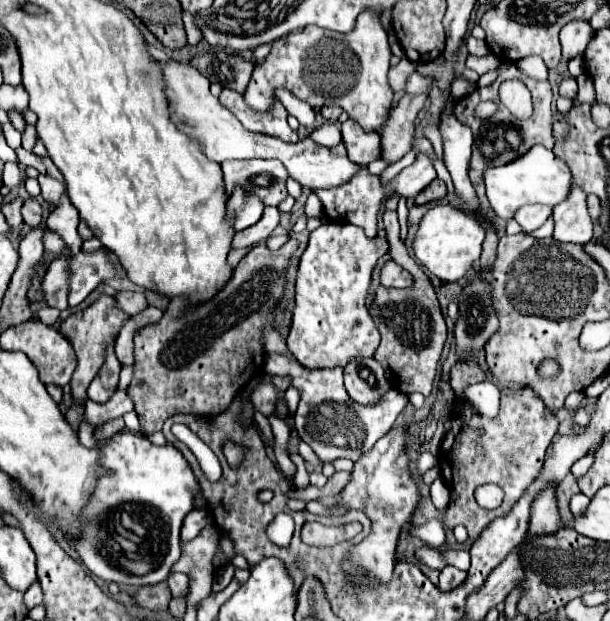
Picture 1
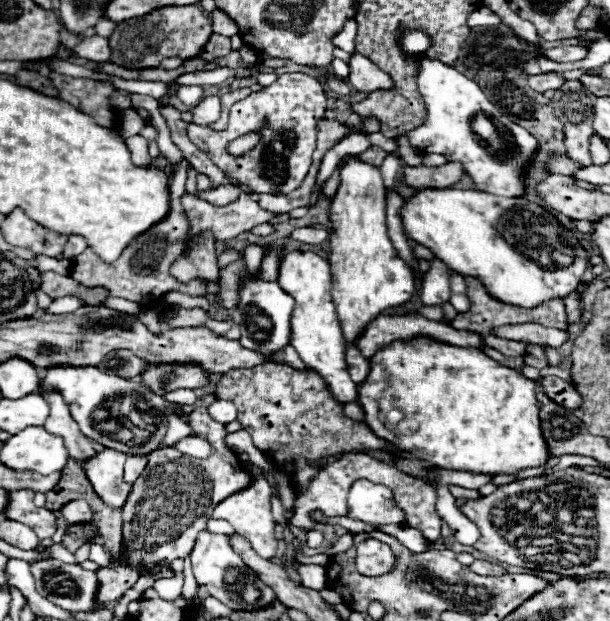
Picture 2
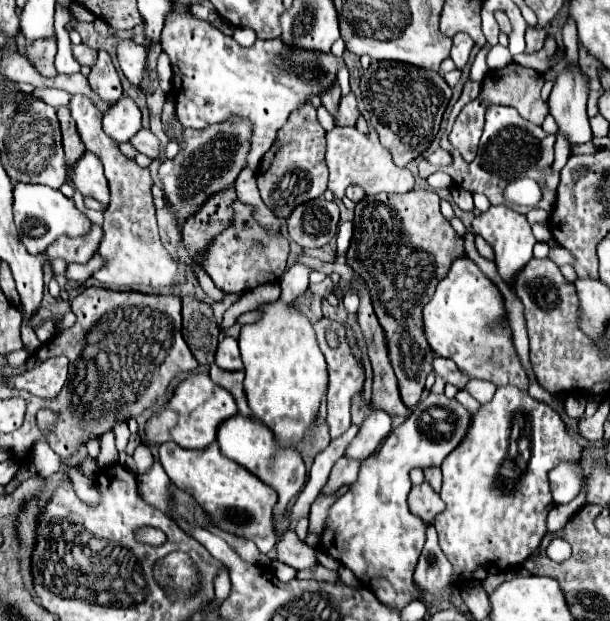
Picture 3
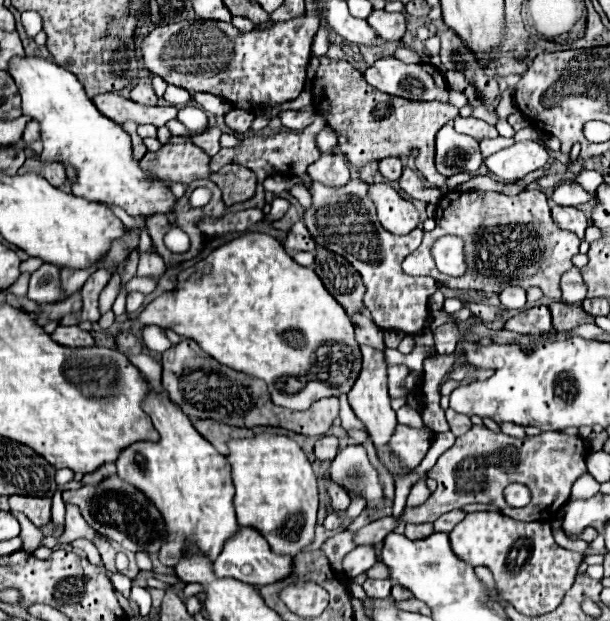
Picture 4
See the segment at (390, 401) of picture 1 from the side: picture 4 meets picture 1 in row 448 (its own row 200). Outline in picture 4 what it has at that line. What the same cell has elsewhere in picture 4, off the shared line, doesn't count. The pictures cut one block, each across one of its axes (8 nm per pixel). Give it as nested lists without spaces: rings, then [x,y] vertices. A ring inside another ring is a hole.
[[[350,180],[342,188],[328,188],[320,182],[312,182],[312,208],[304,214],[304,224],[308,226],[316,244],[344,256],[362,276],[366,294],[364,306],[370,310],[374,322],[384,330],[402,330],[406,334],[424,328],[428,318],[428,298],[438,290],[434,278],[410,278],[402,272],[402,258],[414,252],[422,242],[422,230],[412,230],[406,236],[394,236],[386,232],[378,218],[376,206],[368,200],[368,184],[360,180]]]

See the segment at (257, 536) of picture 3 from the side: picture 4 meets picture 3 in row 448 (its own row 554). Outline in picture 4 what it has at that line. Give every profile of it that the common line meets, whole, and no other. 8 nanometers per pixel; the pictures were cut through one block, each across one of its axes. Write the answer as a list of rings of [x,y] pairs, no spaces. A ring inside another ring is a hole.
[[[150,388],[144,400],[144,410],[148,410],[154,428],[160,432],[160,440],[136,442],[122,450],[116,460],[118,476],[142,490],[142,494],[146,494],[146,498],[150,498],[150,502],[160,510],[168,530],[166,542],[162,542],[160,548],[160,562],[164,566],[174,568],[178,560],[184,558],[188,546],[194,546],[214,562],[226,540],[240,530],[232,506],[234,486],[226,456],[218,454],[216,448],[194,430],[190,418],[186,418],[186,414],[182,414],[166,394],[158,396]]]

